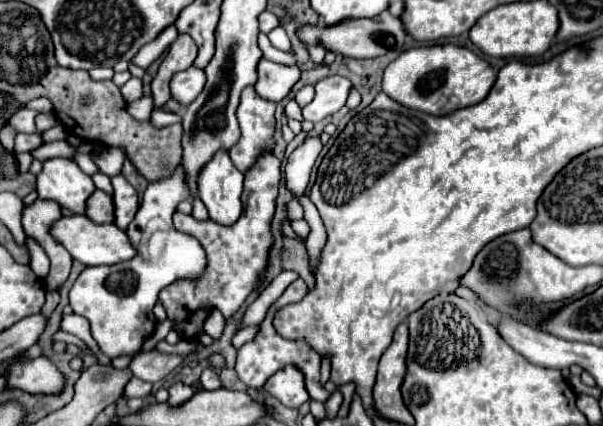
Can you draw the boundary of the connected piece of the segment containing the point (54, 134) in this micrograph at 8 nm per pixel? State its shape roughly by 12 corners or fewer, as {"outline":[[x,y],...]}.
{"outline":[[58,124],[42,133],[45,142],[65,140],[67,130]]}

